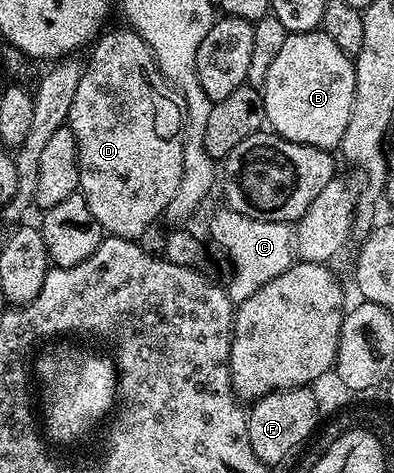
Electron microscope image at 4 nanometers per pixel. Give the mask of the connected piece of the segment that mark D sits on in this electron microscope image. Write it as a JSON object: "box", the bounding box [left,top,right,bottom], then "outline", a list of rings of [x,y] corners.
{"box":[67,25,186,239],"outline":[[[121,25],[117,31],[111,29],[105,30],[91,44],[90,52],[92,56],[87,56],[84,65],[84,76],[82,81],[78,81],[78,90],[74,92],[74,101],[70,105],[67,126],[74,133],[76,144],[78,145],[78,165],[80,166],[80,190],[79,194],[83,195],[86,205],[90,205],[90,213],[98,221],[98,225],[108,235],[117,235],[120,239],[141,238],[140,234],[155,221],[156,218],[163,216],[168,210],[170,201],[174,201],[174,193],[178,193],[178,181],[182,181],[182,157],[184,156],[184,140],[186,138],[186,112],[180,94],[176,88],[167,82],[163,75],[160,74],[160,67],[156,64],[154,53],[138,33]]]}

